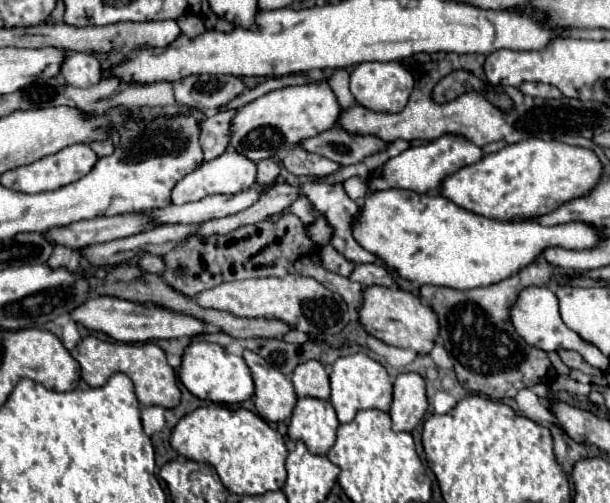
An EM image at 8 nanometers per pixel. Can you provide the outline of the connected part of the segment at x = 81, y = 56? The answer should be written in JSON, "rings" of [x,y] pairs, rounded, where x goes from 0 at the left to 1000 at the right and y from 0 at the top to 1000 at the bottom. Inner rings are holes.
{"rings":[[[120,101],[103,117],[100,149],[113,169],[143,177],[166,161],[166,129],[149,105]]]}

